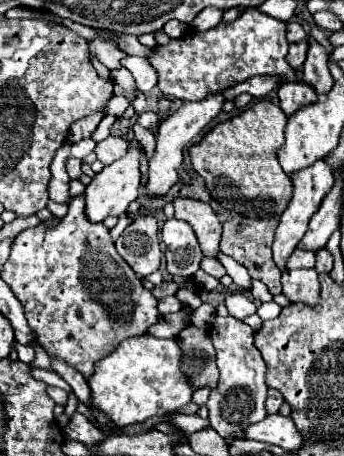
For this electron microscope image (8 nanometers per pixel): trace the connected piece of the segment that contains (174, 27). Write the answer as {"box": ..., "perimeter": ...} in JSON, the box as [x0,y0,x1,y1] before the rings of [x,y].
{"box":[162,20,189,39],"perimeter":[[[170,20],[163,26],[162,30],[172,39],[180,38],[189,31],[189,26],[178,20]]]}

